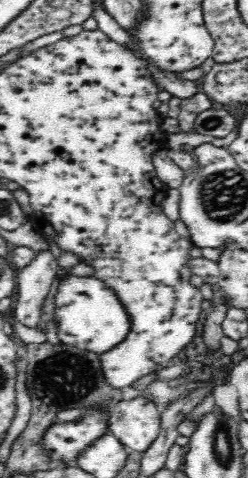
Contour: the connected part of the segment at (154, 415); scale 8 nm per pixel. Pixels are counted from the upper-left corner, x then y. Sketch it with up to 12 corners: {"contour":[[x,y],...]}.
{"contour":[[144,396],[110,408],[109,432],[144,453],[162,413]]}

